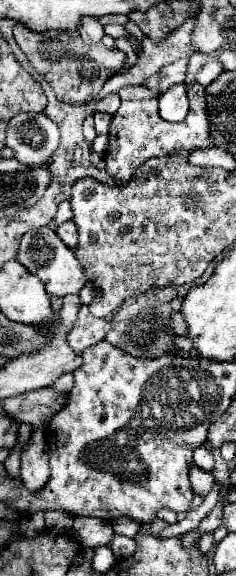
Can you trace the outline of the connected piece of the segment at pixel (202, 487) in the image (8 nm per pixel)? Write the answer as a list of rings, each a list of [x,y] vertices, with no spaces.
[[[197,465],[191,467],[191,487],[195,495],[207,495],[215,485],[215,477],[210,473],[201,471]]]

